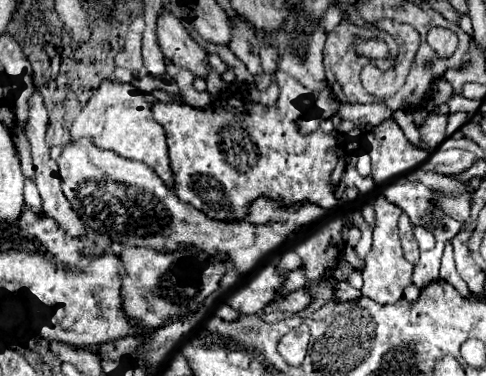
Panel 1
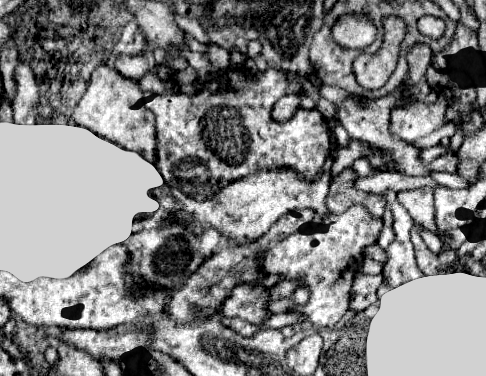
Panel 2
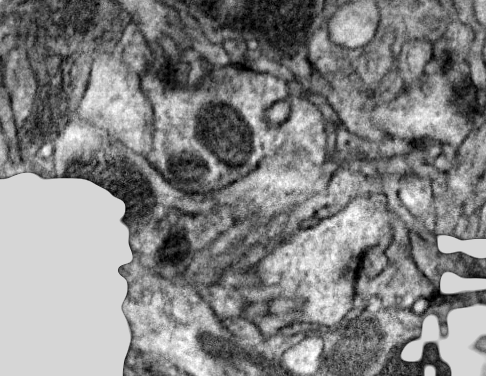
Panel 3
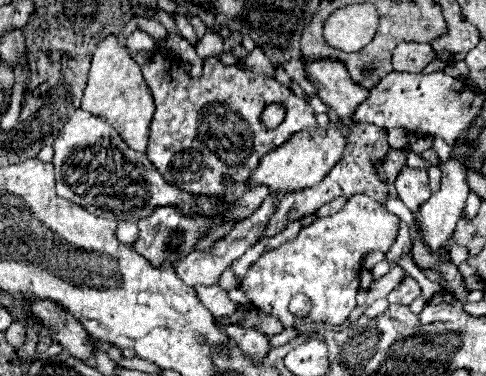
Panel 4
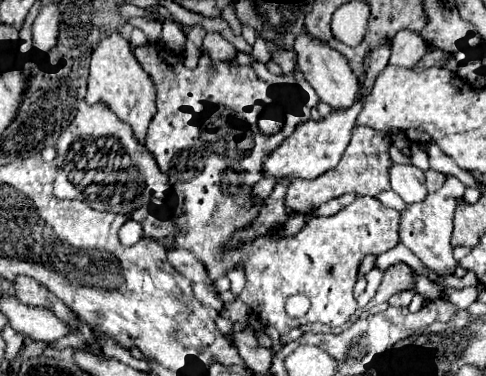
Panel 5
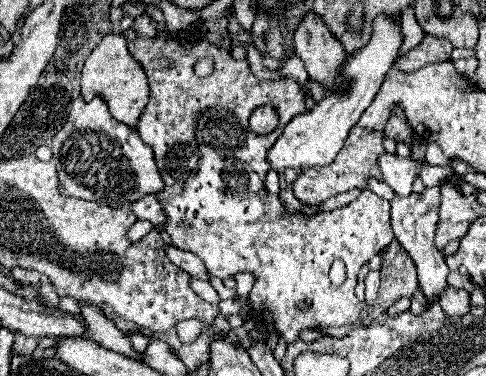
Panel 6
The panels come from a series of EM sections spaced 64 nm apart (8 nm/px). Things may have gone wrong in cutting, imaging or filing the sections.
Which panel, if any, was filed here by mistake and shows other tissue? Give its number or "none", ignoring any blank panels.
none

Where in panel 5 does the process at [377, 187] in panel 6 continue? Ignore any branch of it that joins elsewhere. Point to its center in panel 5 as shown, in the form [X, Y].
[391, 199]

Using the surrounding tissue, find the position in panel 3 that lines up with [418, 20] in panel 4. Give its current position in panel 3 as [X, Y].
[416, 13]

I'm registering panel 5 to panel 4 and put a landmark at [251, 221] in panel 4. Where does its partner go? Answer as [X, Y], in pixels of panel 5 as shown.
[249, 221]

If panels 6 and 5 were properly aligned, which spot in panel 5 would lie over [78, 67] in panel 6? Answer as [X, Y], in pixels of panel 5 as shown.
[84, 62]

